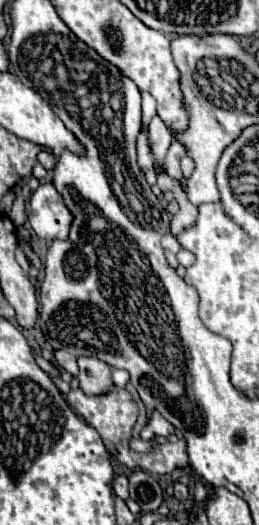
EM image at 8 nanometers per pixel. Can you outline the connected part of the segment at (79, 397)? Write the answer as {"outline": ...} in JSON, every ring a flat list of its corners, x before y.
{"outline":[[112,388,106,396,86,396,82,390,70,390,66,396,70,406,78,410,78,414,100,432,100,438,106,446,106,450,124,466,130,470,142,468,146,472,154,474,168,474,174,468,186,468,188,466,188,456,186,456,186,440,180,438,178,442,166,442,166,460,164,460,164,450,150,452,150,454,138,454,130,448,130,438,132,438,132,428,138,418,138,406,132,400,132,396,124,388]]}

